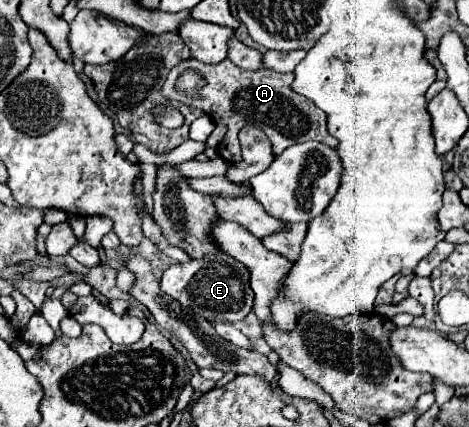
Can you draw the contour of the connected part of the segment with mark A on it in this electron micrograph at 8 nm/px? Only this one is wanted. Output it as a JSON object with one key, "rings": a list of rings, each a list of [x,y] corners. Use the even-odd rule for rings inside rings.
{"rings":[[[189,60],[189,62],[181,62],[179,68],[173,68],[169,72],[169,78],[163,86],[163,94],[169,100],[179,100],[183,104],[203,108],[215,122],[221,122],[227,126],[227,134],[221,142],[223,148],[229,152],[229,154],[221,154],[227,162],[241,162],[241,152],[237,148],[237,134],[239,134],[239,128],[243,128],[243,126],[259,126],[273,144],[273,156],[279,156],[285,148],[307,142],[307,140],[317,140],[317,142],[323,142],[323,144],[335,148],[337,140],[333,140],[327,134],[325,112],[321,112],[317,106],[313,106],[311,100],[297,96],[289,88],[291,82],[293,82],[293,74],[277,74],[277,72],[269,72],[269,70],[255,70],[255,72],[241,70],[241,68],[233,66],[231,60],[223,60],[221,64],[215,64],[215,66],[201,64],[197,60]],[[189,66],[193,66],[205,80],[205,84],[201,88],[201,96],[191,98],[191,100],[185,92],[175,90],[177,78]]]}

